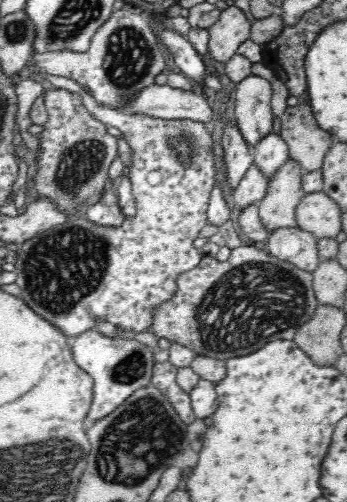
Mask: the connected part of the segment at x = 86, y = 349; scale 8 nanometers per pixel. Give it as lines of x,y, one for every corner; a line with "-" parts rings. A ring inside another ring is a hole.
87,331
70,341
71,355
75,364
93,377
93,403
89,409
89,423
95,423
115,411
135,391
150,385
153,364
153,349
137,342
132,333
125,339
110,339
97,331

